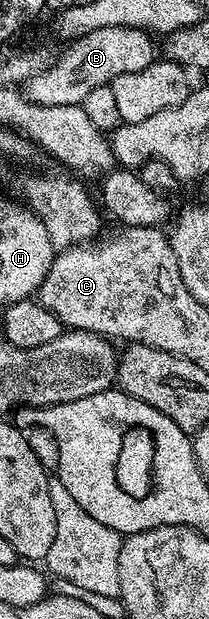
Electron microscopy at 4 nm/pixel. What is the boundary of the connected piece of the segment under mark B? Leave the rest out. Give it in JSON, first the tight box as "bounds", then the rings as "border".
{"bounds":[22,28,157,106],"border":[[[97,28],[74,39],[68,46],[71,47],[56,62],[54,59],[22,83],[22,93],[30,102],[46,106],[78,106],[93,88],[110,86],[117,76],[125,72],[139,72],[157,60],[156,39],[147,31],[137,28]]]}

